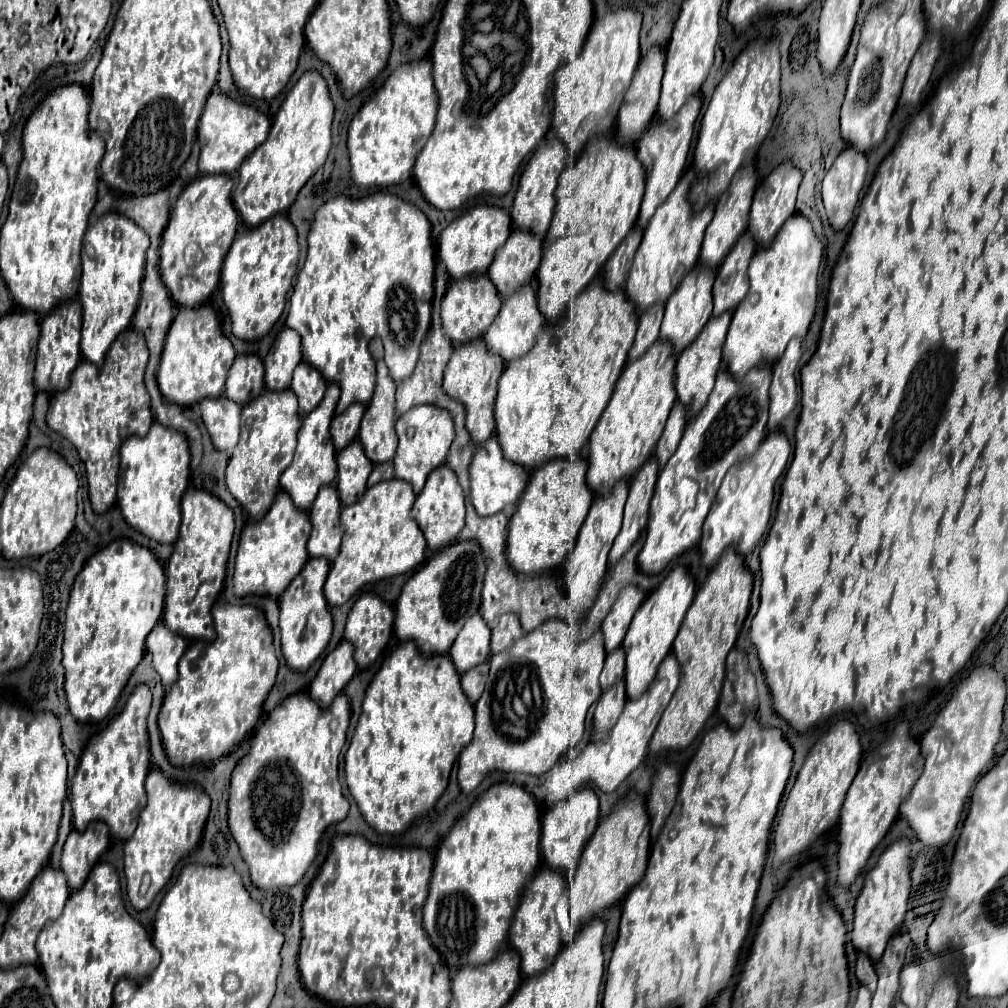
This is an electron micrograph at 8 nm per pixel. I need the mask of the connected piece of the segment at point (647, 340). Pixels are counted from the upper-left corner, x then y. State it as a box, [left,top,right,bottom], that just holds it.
[628,303,664,361]

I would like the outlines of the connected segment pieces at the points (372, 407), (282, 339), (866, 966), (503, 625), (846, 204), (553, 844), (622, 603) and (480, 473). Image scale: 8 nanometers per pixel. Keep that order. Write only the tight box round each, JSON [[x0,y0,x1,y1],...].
[[358,339,396,463],[264,327,302,391],[856,953,876,991],[492,613,522,653],[822,147,866,231],[540,789,598,869],[600,585,646,651],[468,435,528,517]]

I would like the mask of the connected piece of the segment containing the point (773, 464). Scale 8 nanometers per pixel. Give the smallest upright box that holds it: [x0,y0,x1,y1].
[702,431,790,567]

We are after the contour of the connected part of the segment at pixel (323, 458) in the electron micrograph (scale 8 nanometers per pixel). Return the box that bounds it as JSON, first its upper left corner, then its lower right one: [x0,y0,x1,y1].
[280,383,340,511]

